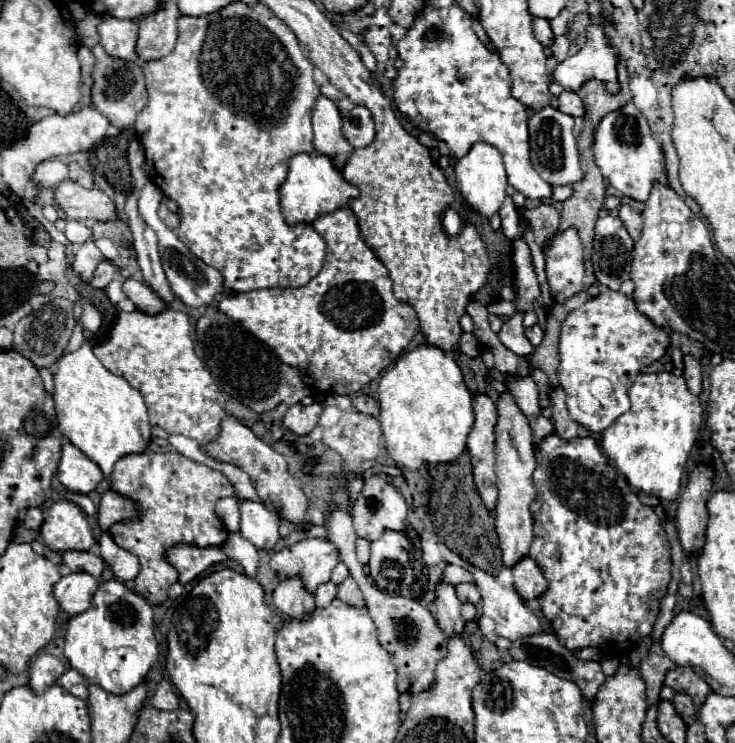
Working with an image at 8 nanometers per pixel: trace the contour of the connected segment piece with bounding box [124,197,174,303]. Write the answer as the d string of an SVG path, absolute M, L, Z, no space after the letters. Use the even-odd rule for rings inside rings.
M128 199L124 205L124 211L128 215L128 225L132 229L132 245L136 251L136 259L138 265L142 269L144 281L152 287L152 291L164 301L164 303L172 303L174 293L170 291L170 285L166 281L162 263L160 263L160 255L158 255L158 239L156 233L140 219L138 211L136 211L136 199Z

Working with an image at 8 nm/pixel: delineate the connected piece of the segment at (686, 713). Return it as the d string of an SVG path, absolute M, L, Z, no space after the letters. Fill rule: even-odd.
M676 693L674 699L672 699L672 703L674 703L678 715L684 719L686 725L692 725L696 721L696 707L694 707L694 703L692 703L692 699L688 695Z

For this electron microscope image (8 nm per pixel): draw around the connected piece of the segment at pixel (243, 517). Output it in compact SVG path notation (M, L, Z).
M238 499L240 503L240 535L248 539L258 549L274 549L278 535L280 519L258 501Z

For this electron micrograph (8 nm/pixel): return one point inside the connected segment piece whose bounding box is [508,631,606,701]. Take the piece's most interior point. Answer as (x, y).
(543, 650)

